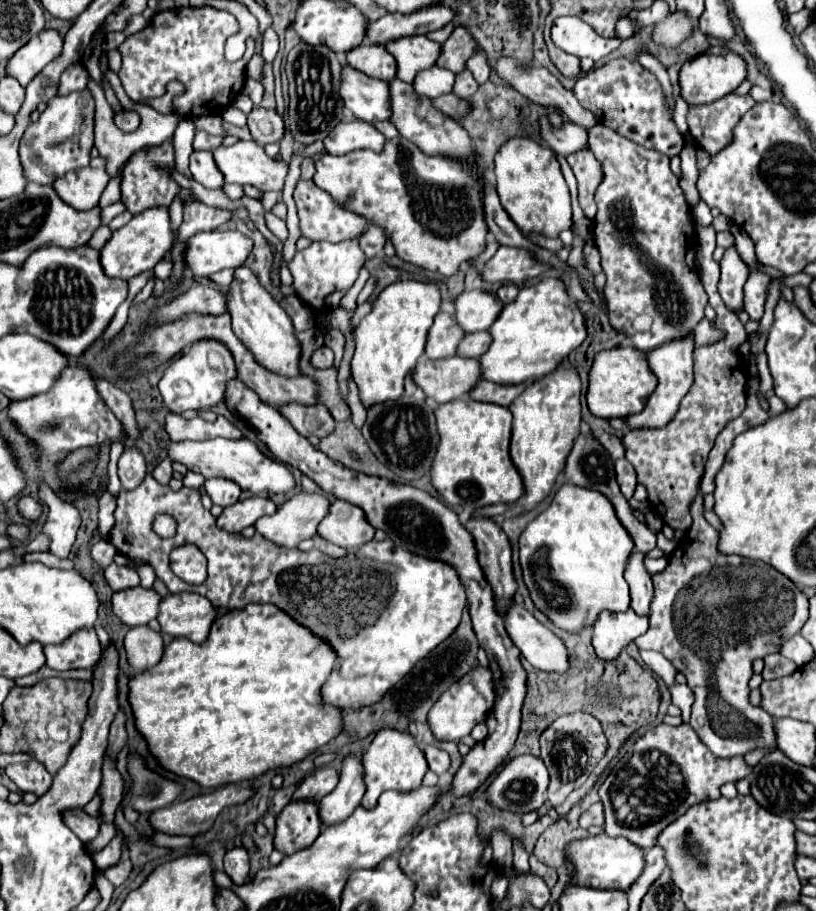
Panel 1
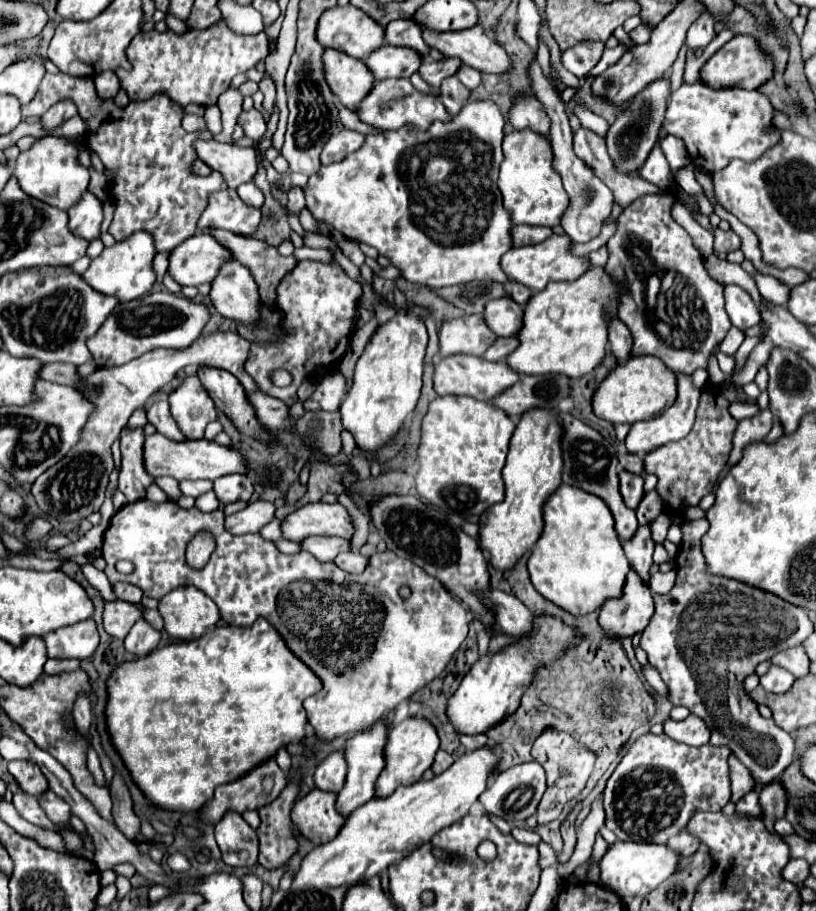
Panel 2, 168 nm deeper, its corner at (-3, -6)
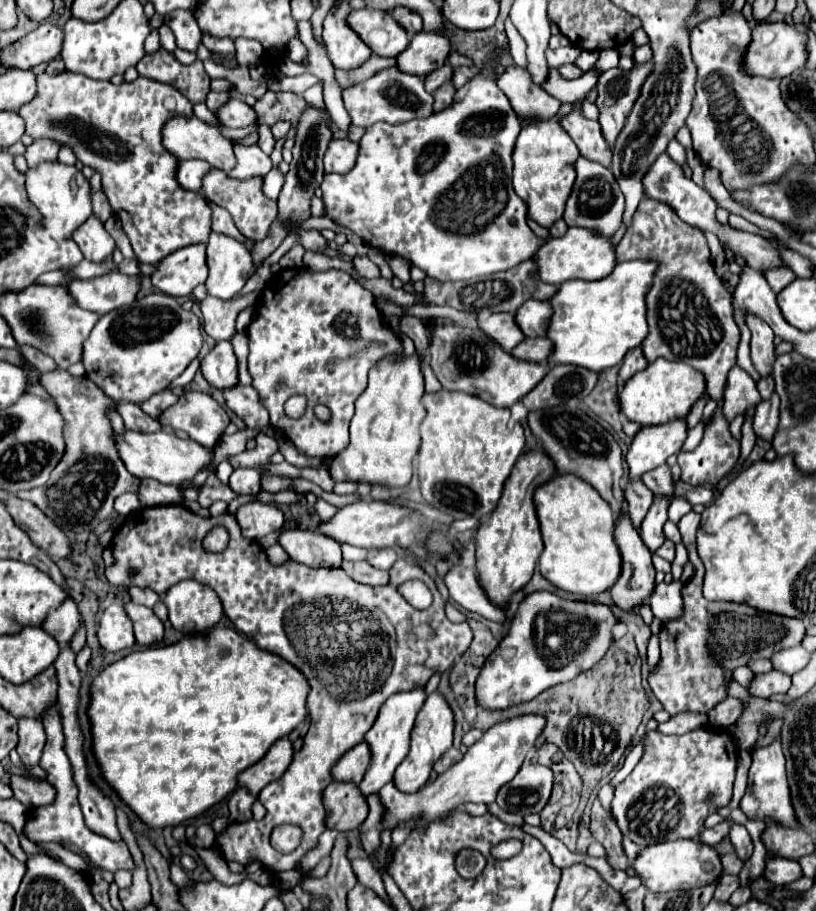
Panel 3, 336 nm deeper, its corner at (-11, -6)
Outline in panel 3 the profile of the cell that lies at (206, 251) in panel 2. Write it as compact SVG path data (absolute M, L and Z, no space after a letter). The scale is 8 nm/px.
M205 244L185 246L157 264L157 272L151 276L153 286L163 294L183 298L193 292L195 286L207 280L207 248Z

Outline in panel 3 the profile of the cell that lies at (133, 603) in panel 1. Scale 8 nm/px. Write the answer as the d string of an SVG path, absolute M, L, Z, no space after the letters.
M111 604L99 622L99 642L105 650L117 652L135 644L131 618L121 604Z

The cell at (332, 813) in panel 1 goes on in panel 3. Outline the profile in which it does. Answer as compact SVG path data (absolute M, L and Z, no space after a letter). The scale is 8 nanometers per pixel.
M411 690L411 692L401 692L401 694L393 694L383 706L381 712L375 720L375 724L371 726L371 730L365 734L365 742L367 746L371 746L371 764L367 768L367 774L363 778L363 782L359 784L359 790L365 796L377 794L387 782L393 780L393 772L395 768L403 762L403 758L409 752L409 734L413 730L413 722L415 716L419 712L419 708L425 702L425 692L423 690Z

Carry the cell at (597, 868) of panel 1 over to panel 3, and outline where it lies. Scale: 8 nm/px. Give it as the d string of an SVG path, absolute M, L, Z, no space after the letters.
M675 840L675 842L661 842L653 846L641 848L639 856L631 860L627 868L629 876L639 876L641 884L651 892L671 892L671 890L691 890L713 882L721 874L719 854L697 840Z

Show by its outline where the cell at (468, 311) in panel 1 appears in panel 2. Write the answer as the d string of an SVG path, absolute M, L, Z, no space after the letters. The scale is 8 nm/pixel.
M501 298L487 304L485 320L491 324L497 336L515 336L523 326L523 306L513 302L511 298Z

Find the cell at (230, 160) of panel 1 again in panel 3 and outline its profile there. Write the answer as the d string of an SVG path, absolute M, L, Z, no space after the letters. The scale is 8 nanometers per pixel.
M195 116L187 120L173 118L167 122L163 128L163 144L179 160L199 158L225 172L237 166L233 144Z

